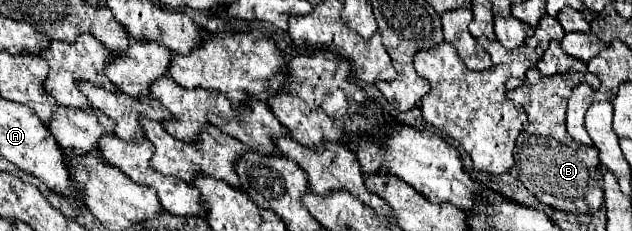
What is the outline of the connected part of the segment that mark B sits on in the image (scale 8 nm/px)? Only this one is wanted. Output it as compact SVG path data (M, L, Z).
M536 67L526 71L524 83L508 91L512 101L518 101L528 113L528 127L518 135L514 147L514 167L520 171L520 181L526 189L530 189L538 201L548 207L566 213L594 213L602 205L602 187L598 187L600 179L600 159L596 147L584 147L572 135L568 135L564 119L566 119L566 103L568 97L580 81L596 83L596 77L590 73L556 73L542 75Z

